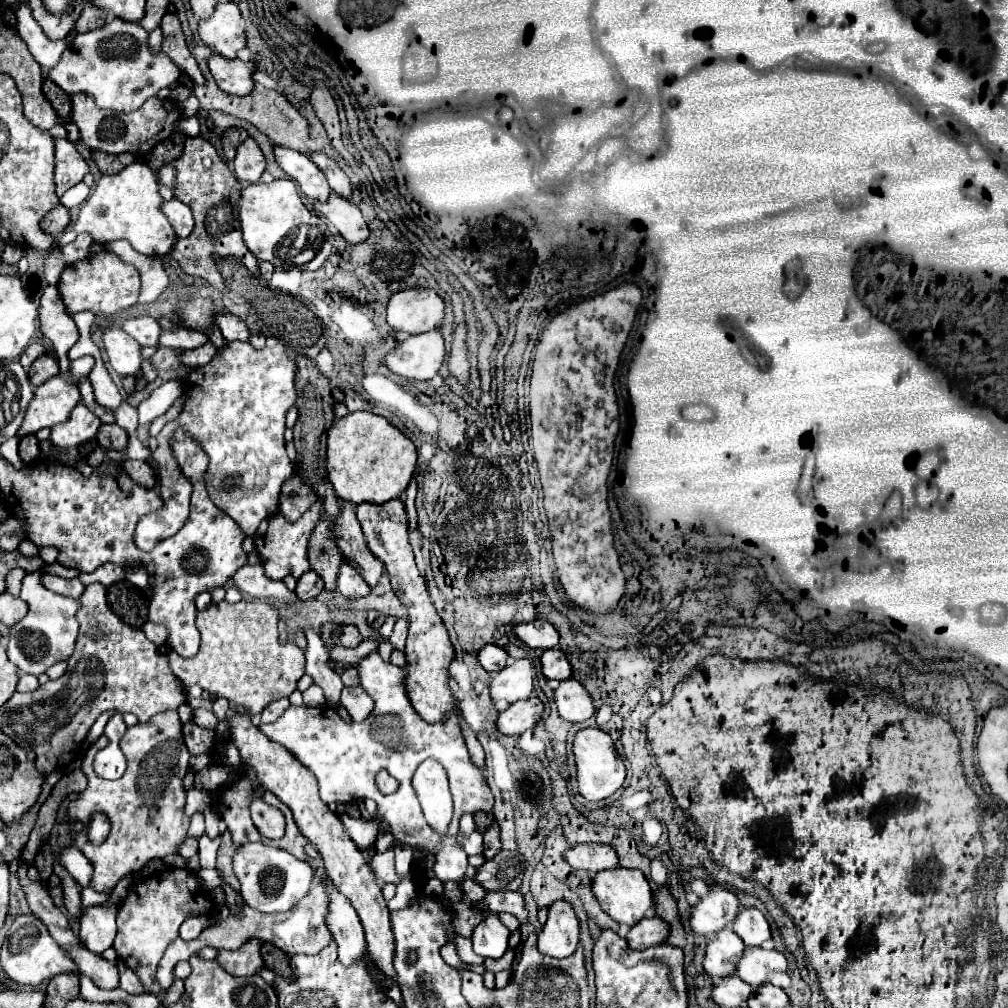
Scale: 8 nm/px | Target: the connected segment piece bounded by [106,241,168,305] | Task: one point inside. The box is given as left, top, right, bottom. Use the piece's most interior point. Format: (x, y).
(154, 279)

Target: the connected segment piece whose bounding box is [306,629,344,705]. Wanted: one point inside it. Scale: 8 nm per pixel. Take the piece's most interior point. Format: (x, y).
(317, 657)

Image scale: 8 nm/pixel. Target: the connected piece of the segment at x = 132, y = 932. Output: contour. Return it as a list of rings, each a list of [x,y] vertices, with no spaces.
[[[176,867],[160,871],[160,873],[156,871],[148,875],[144,881],[136,883],[130,889],[128,897],[118,907],[118,915],[116,915],[118,933],[116,933],[112,947],[116,949],[120,961],[132,967],[138,973],[140,981],[150,991],[154,991],[156,995],[164,995],[166,991],[152,979],[152,975],[166,947],[178,937],[180,925],[188,917],[196,917],[196,915],[212,915],[210,895],[200,885],[198,877],[184,869],[176,869]]]

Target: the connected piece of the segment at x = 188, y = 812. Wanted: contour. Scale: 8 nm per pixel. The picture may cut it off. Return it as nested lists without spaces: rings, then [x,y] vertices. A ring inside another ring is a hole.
[[[192,787],[192,789],[188,791],[188,797],[186,797],[184,815],[186,815],[188,819],[192,819],[194,813],[204,811],[208,805],[210,805],[210,797],[208,797],[208,793],[202,793],[202,791],[198,791],[196,787]]]

